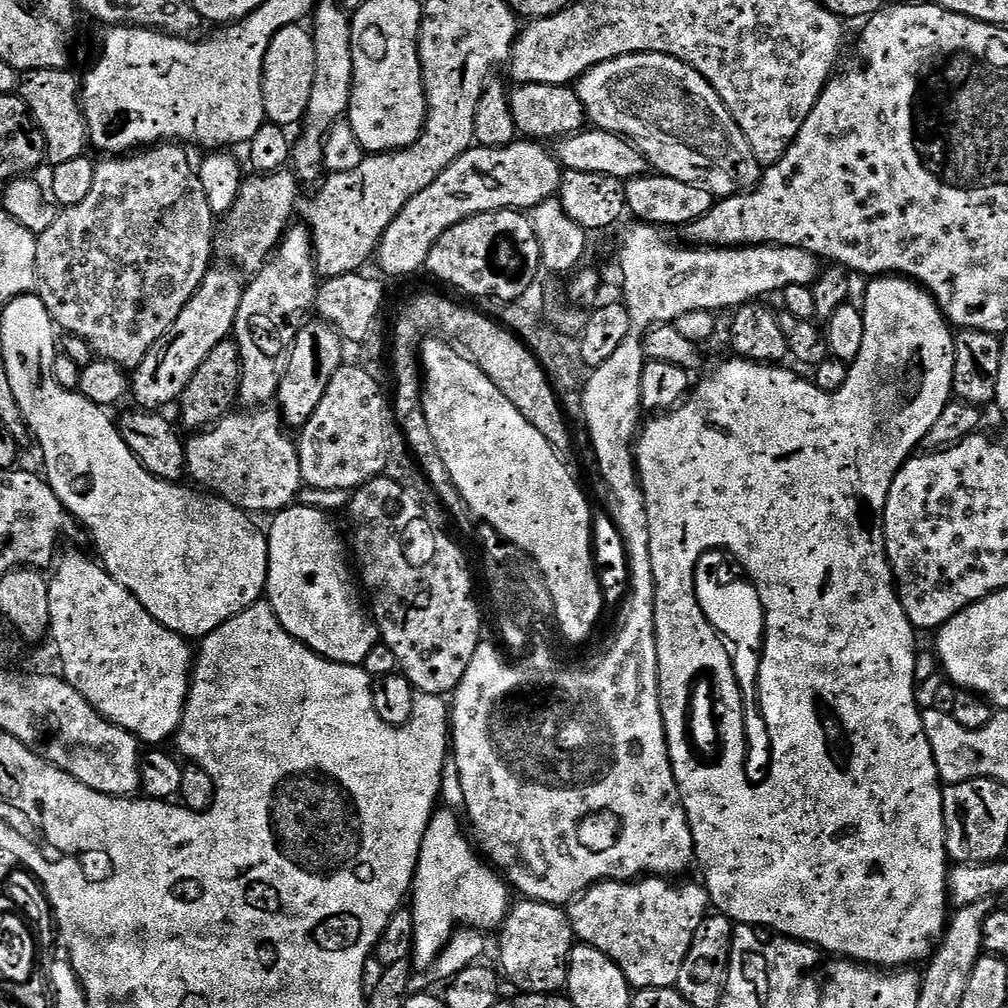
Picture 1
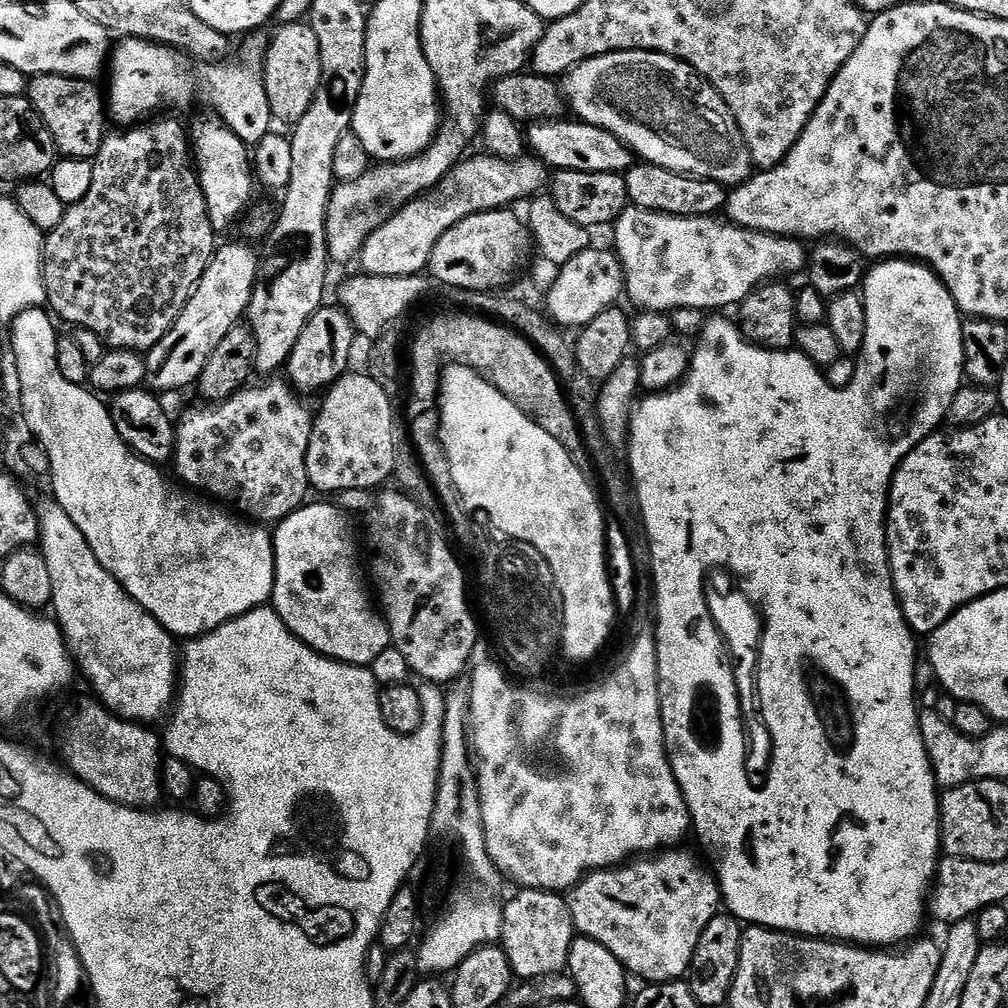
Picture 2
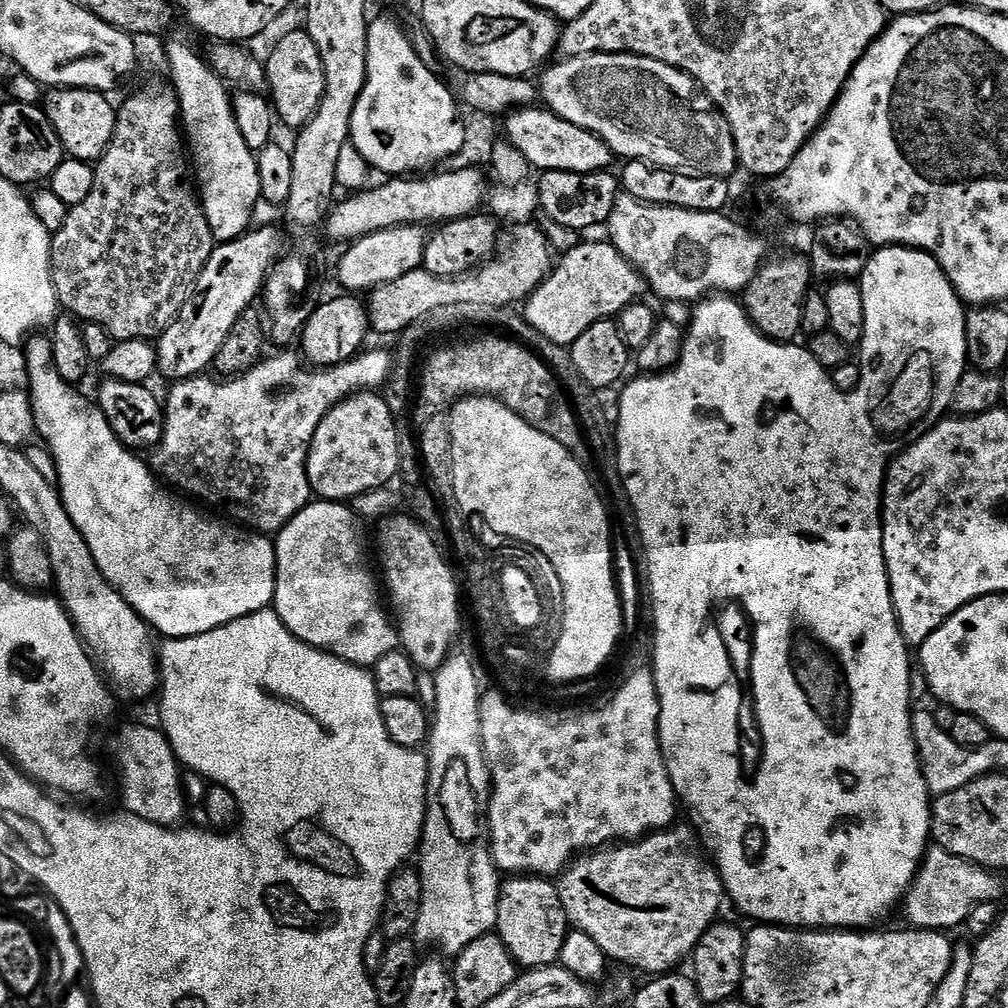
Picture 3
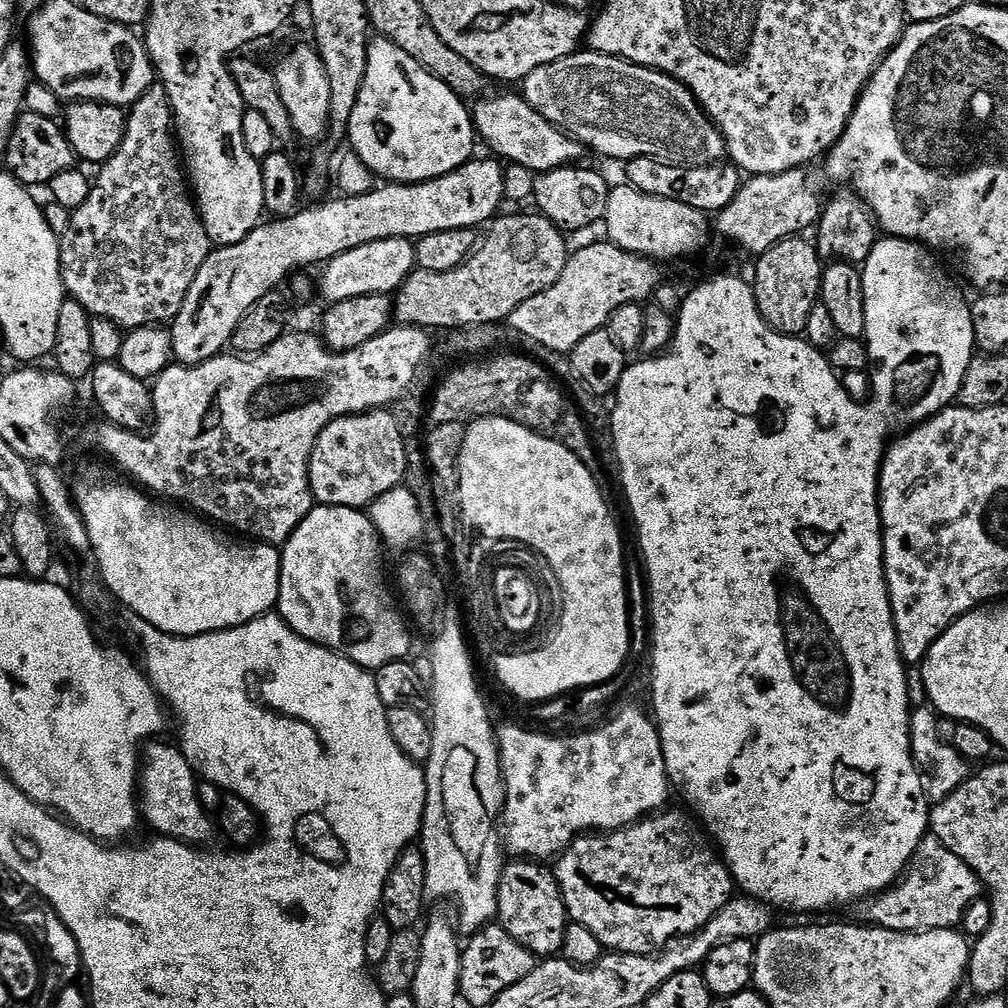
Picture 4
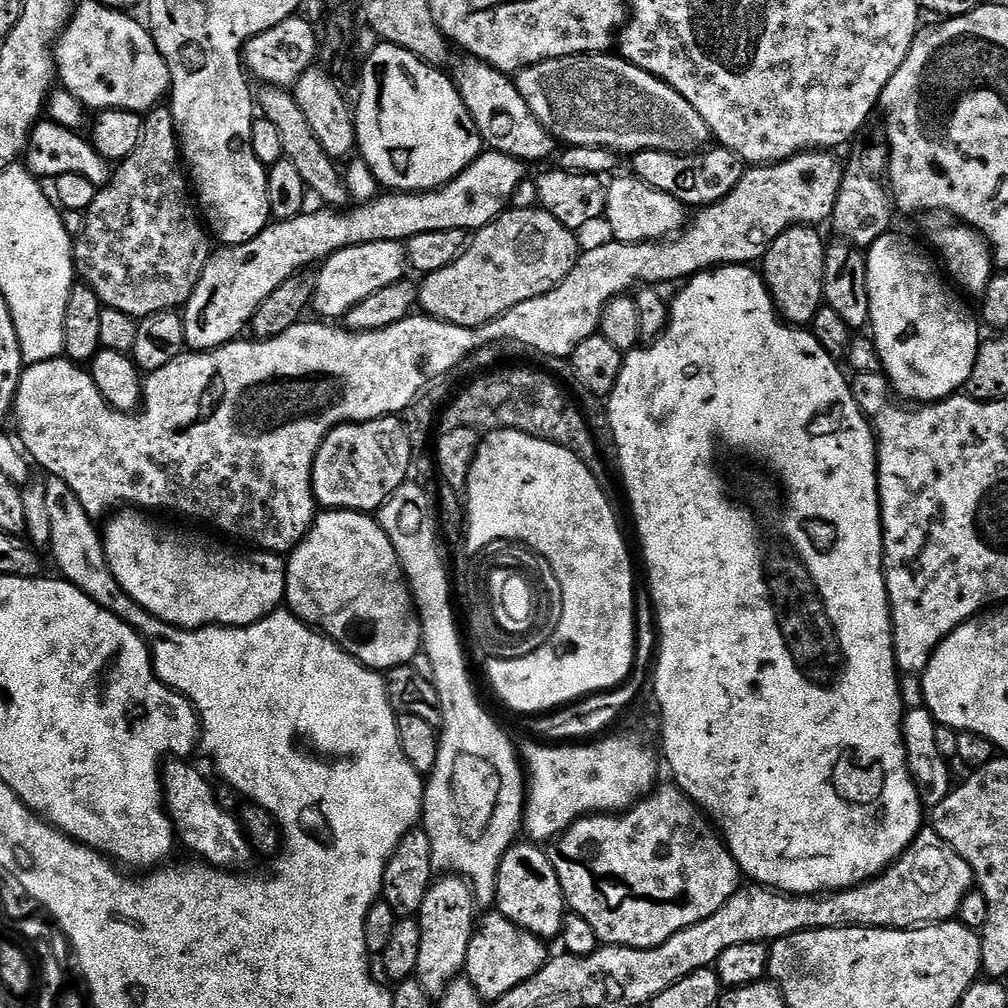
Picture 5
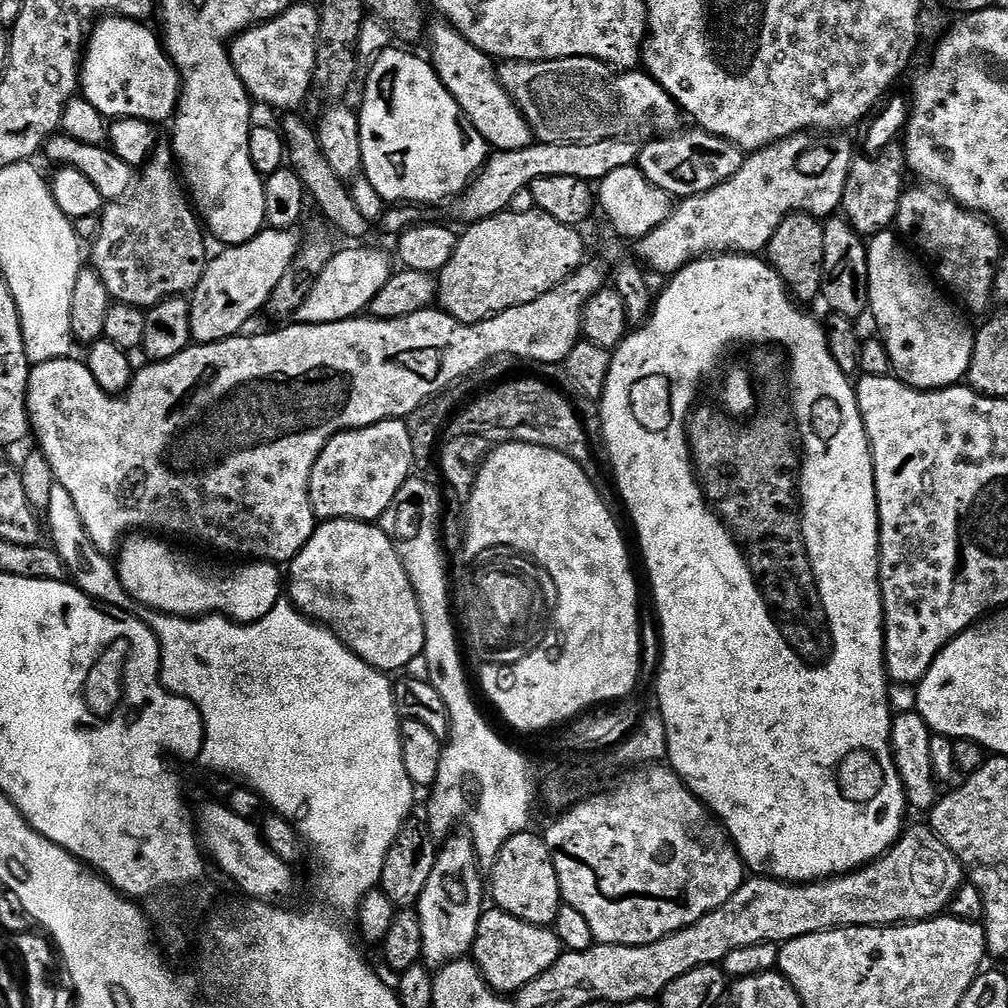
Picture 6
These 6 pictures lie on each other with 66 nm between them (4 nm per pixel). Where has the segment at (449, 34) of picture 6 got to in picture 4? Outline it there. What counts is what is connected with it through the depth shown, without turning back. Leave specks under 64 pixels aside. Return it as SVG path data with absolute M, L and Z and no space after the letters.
M504 92L501 96L485 95L475 101L471 113L479 139L483 143L485 140L501 161L522 166L533 174L575 165L579 161L576 159L586 152L585 145L542 118L534 106L527 104L523 95L516 93L515 96L512 92Z

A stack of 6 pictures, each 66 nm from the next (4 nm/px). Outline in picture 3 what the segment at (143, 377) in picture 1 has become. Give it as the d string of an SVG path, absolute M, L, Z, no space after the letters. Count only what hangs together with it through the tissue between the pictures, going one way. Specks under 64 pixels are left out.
M256 226L236 240L226 240L213 247L196 287L192 290L192 297L184 303L174 323L155 341L156 366L161 377L164 375L168 382L189 380L191 376L207 373L213 367L218 350L222 342L226 342L234 322L238 322L242 313L257 303L268 278L268 271L282 255L280 247L283 244L284 240L278 229Z

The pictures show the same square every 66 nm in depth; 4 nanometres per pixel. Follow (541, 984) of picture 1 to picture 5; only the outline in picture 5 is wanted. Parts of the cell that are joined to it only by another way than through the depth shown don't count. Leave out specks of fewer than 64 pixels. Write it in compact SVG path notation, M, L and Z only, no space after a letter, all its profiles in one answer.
M517 842L509 848L498 866L494 908L510 918L514 926L534 934L539 940L552 942L559 937L566 915L564 891L543 847L532 842Z

